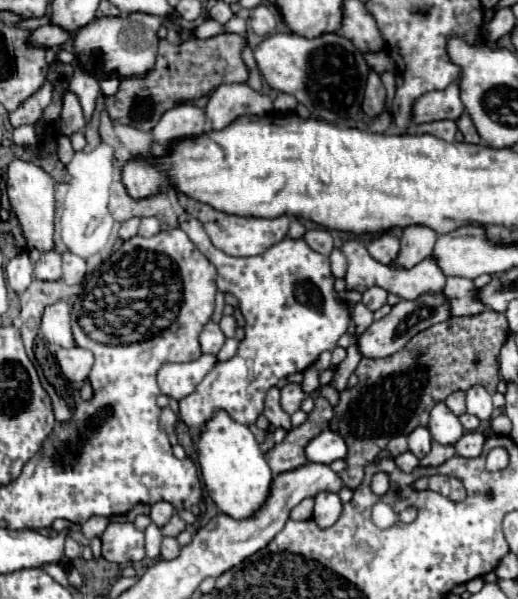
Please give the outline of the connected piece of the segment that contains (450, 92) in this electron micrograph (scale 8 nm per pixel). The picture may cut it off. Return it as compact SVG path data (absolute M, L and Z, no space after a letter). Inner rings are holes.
M451 83L443 91L431 91L419 97L413 105L411 117L413 123L431 123L439 119L457 121L465 111L465 105L459 97L459 83Z

